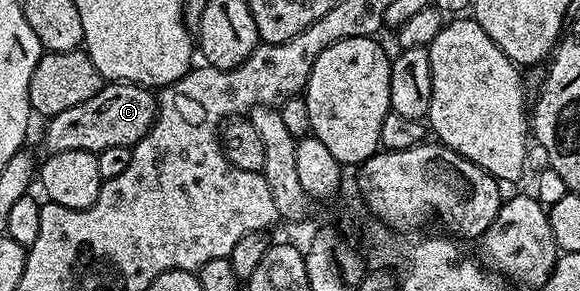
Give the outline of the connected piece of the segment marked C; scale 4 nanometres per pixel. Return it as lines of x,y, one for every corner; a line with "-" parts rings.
107,82
95,95
64,113
49,116
46,127
46,151
93,151
112,149
115,145
133,148
152,129
158,115
155,92
138,83

